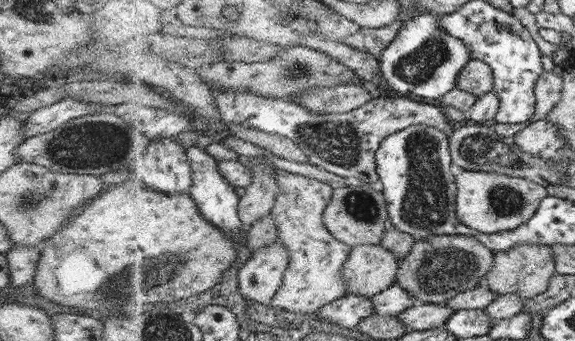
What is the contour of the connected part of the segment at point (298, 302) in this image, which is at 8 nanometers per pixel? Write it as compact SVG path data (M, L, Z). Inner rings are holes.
M283 169L276 170L275 177L280 191L271 217L279 227L279 239L289 249L291 262L282 289L272 305L315 319L322 308L348 295L350 286L344 269L354 246L340 241L325 221L325 212L335 196L336 186Z

